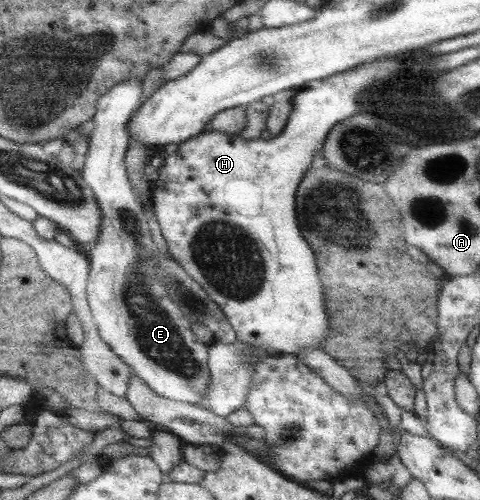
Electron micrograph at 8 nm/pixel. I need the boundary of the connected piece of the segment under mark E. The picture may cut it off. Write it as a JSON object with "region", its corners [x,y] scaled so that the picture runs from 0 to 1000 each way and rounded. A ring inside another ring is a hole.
{"region":[[[263,156],[238,172],[202,204],[202,224],[194,234],[196,258],[188,266],[175,358],[192,372],[215,422],[215,458],[208,478],[179,496],[192,530],[183,566],[183,598],[213,678],[258,718],[275,746],[300,762],[325,790],[346,800],[367,800],[415,810],[421,788],[438,760],[431,728],[431,698],[438,688],[413,680],[396,660],[398,644],[381,630],[379,618],[348,590],[348,576],[325,560],[323,488],[313,472],[308,442],[285,402],[285,390],[265,356],[263,306],[271,290],[265,246],[292,210],[298,158]]]}

